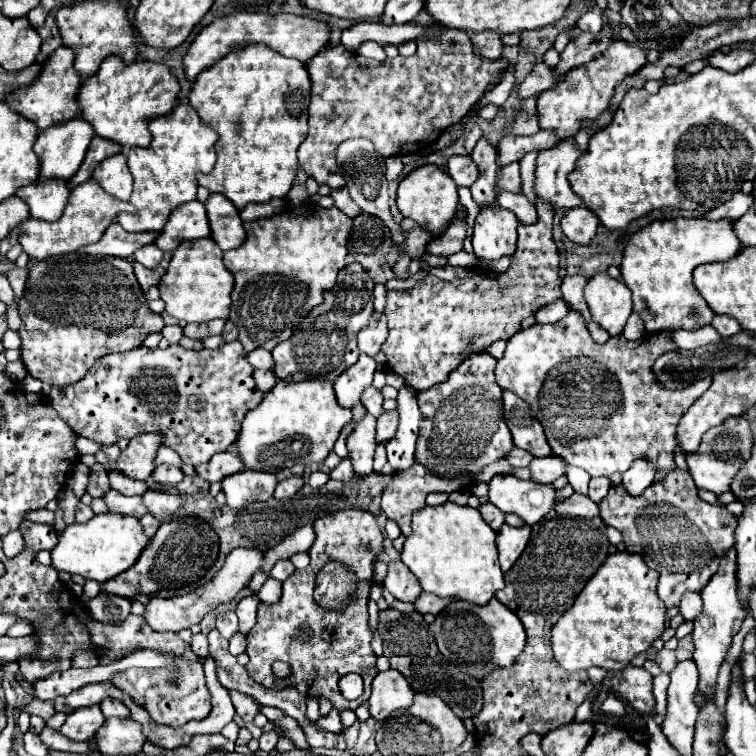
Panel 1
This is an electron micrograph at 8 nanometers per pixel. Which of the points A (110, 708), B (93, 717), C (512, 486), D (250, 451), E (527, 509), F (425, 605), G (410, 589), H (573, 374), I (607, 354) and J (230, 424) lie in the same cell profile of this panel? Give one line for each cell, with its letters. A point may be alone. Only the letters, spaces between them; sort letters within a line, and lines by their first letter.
A
B
C E
D
F
G
H I
J

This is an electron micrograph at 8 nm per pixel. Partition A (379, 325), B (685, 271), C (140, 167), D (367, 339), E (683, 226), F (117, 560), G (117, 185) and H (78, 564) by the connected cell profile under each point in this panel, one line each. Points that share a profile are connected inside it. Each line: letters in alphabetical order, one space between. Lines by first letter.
A D
B E
C
F H
G

